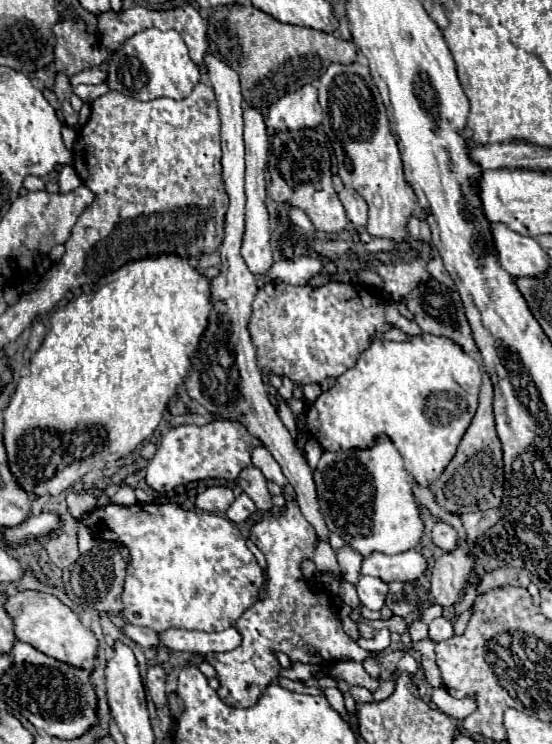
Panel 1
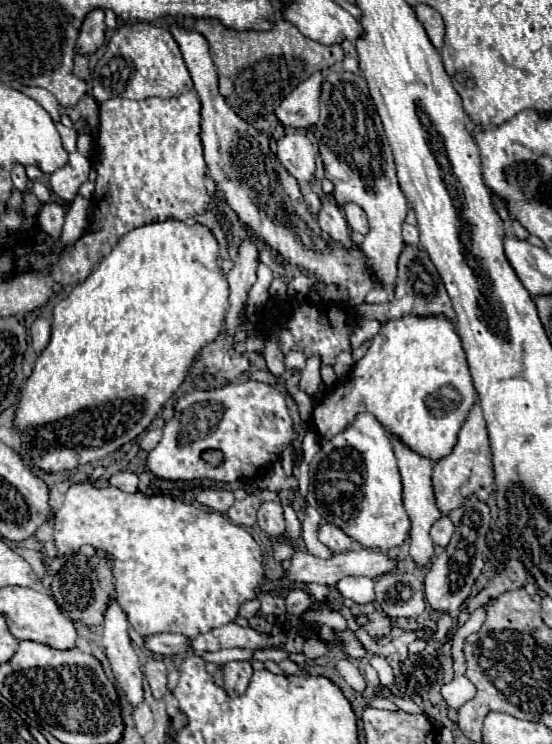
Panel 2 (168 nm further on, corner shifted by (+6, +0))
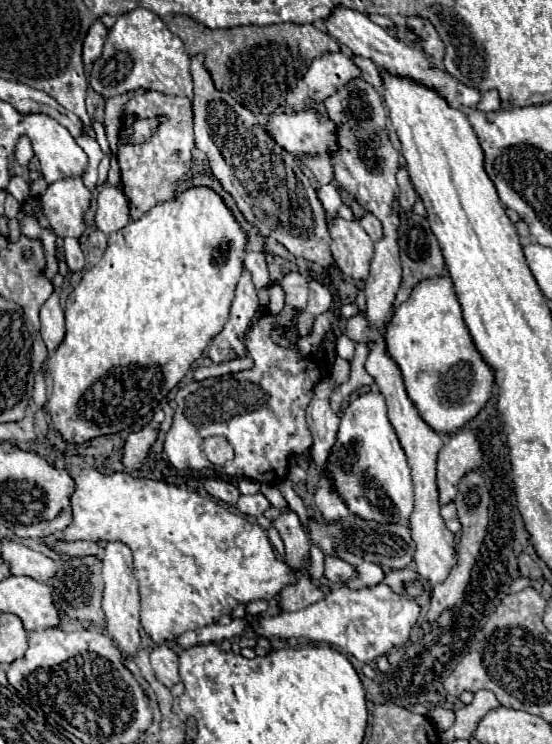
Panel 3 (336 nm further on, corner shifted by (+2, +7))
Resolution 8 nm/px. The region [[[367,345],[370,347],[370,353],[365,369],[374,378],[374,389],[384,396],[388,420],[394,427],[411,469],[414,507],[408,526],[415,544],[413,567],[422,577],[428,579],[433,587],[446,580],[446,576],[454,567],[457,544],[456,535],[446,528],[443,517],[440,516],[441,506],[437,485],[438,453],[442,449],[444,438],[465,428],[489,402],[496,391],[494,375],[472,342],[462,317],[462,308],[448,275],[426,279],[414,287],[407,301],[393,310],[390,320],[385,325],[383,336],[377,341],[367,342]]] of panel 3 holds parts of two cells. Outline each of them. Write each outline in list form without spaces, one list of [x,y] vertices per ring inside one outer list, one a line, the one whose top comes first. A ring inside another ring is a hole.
[[[448,275],[426,279],[414,287],[407,301],[393,310],[390,320],[385,325],[383,338],[388,356],[400,369],[410,401],[416,406],[423,421],[441,437],[445,438],[465,428],[496,391],[494,375],[472,342],[462,317],[462,308]]]
[[[383,336],[377,341],[367,342],[370,347],[365,369],[374,378],[374,389],[382,393],[387,407],[388,420],[400,441],[404,454],[406,454],[408,466],[411,469],[413,482],[414,507],[409,519],[411,539],[414,540],[415,553],[413,567],[422,577],[428,579],[429,584],[437,585],[446,580],[452,567],[456,563],[455,547],[456,535],[452,534],[440,516],[440,503],[437,485],[437,458],[442,449],[444,437],[432,430],[418,414],[416,406],[406,393],[404,380],[398,369],[398,365],[388,356]]]

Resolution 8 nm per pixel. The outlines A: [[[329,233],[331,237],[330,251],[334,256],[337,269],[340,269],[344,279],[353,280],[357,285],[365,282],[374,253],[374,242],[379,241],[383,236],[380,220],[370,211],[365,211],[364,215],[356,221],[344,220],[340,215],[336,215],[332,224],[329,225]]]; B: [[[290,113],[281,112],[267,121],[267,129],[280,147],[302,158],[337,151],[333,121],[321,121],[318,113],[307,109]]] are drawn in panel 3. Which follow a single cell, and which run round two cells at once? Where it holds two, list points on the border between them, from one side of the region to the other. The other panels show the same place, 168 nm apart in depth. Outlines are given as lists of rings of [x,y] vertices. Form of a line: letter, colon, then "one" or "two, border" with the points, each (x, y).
A: two, border (359, 220), (359, 225), (373, 242)
B: one

